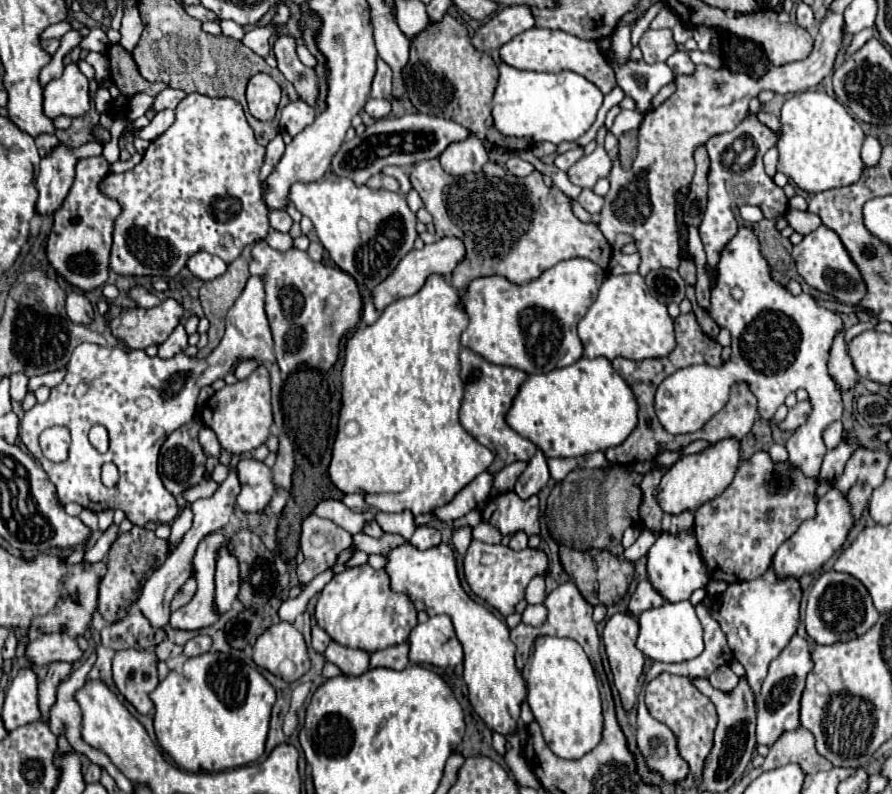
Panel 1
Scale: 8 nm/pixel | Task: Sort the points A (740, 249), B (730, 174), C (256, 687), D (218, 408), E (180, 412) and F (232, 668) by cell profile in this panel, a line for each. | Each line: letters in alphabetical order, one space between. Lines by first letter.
A
B
C F
D
E

